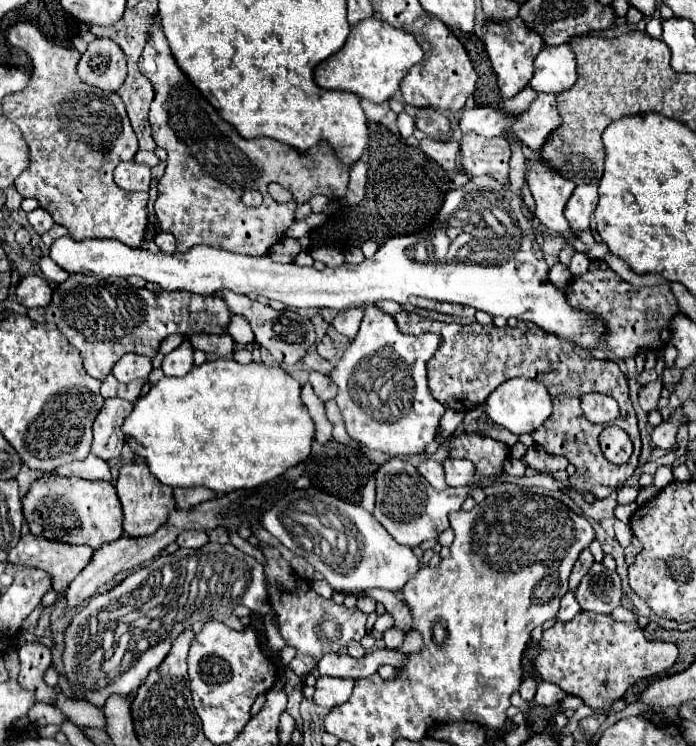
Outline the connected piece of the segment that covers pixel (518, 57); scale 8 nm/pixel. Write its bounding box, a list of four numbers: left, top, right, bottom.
[484,17,546,99]

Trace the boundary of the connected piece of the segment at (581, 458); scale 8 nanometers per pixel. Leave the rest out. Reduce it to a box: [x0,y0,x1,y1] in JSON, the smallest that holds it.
[394,311,640,499]

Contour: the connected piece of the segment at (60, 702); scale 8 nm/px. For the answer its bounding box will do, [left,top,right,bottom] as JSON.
[54,693,106,729]

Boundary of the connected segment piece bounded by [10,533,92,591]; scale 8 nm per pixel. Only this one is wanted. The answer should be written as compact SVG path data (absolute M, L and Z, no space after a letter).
M32 533L22 535L18 545L10 551L11 564L38 567L50 573L56 591L70 585L74 577L86 567L90 557L92 547L48 541L46 537L36 537Z

